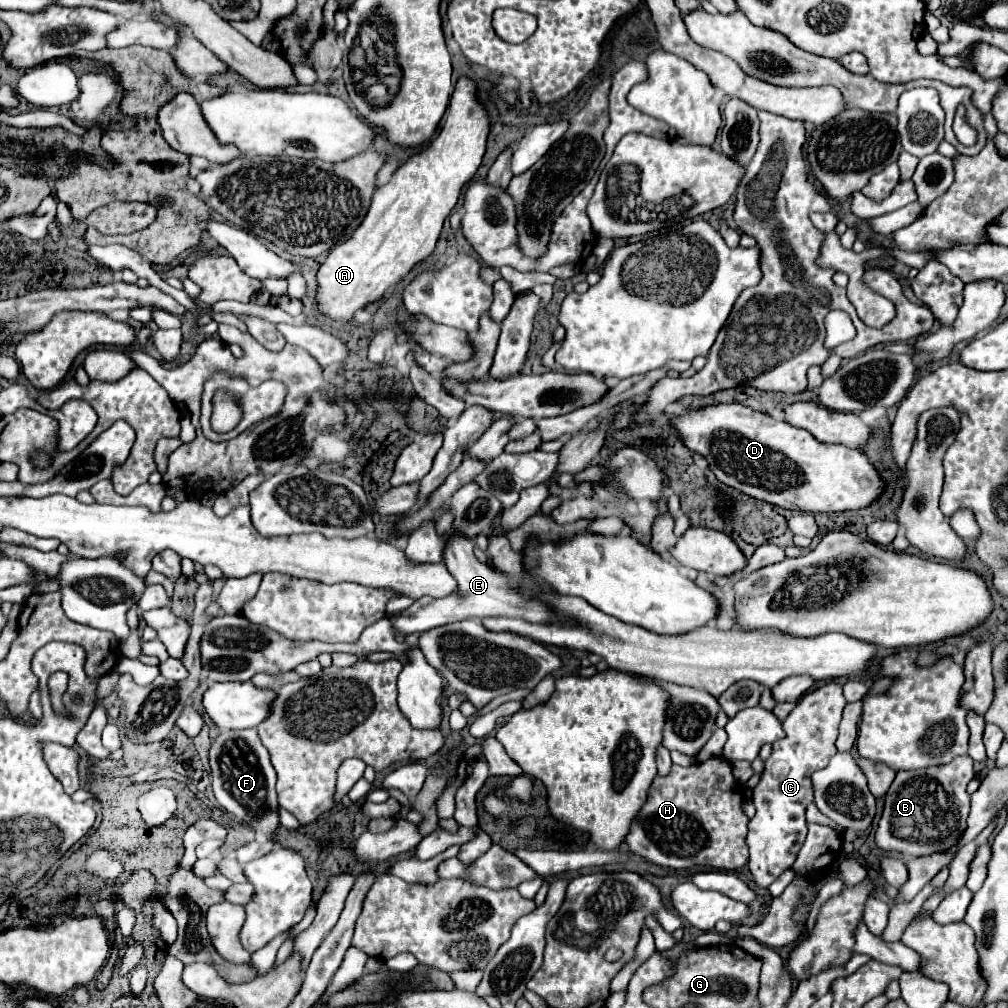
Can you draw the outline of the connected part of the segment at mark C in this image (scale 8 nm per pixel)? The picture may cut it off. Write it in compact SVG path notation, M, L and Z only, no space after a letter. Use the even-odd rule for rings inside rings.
M831 683L805 693L797 707L783 721L785 739L773 745L769 759L757 787L753 789L755 817L749 821L747 847L749 847L749 869L757 887L769 887L785 869L789 869L807 837L805 809L813 803L813 781L811 775L817 769L829 765L829 759L837 753L835 741L839 733L839 721L845 707L841 685Z

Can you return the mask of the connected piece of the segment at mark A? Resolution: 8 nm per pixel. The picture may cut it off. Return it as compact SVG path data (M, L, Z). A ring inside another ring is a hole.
M461 77L455 85L455 91L451 95L451 101L445 111L445 119L441 123L437 137L431 139L431 143L423 151L411 155L403 165L399 165L385 185L375 189L371 207L369 207L363 223L357 227L357 231L351 235L351 239L337 245L335 249L331 249L329 257L319 267L317 301L319 301L321 313L325 313L327 317L337 319L337 321L351 321L355 311L363 309L367 303L381 299L417 263L421 263L425 257L429 257L433 253L445 217L451 213L451 209L455 207L457 199L461 197L465 185L473 179L473 175L477 173L477 167L481 165L487 135L489 135L489 113L487 113L485 105L481 105L477 101L477 83L469 77Z

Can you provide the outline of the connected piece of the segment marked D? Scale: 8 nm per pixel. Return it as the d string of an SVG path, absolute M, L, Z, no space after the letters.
M737 403L713 405L713 407L699 409L699 411L687 411L685 415L677 417L673 425L679 431L683 443L691 451L701 453L709 461L711 471L721 483L753 499L761 499L765 503L779 505L783 509L799 509L799 511L809 511L809 513L855 511L855 509L863 509L875 503L885 489L885 483L879 471L875 469L875 465L869 461L869 457L861 449L819 443L805 429L787 425L785 421L777 421L745 405L737 405Z

